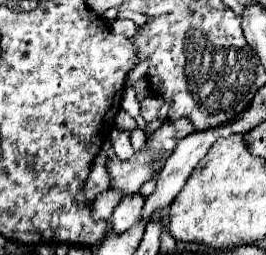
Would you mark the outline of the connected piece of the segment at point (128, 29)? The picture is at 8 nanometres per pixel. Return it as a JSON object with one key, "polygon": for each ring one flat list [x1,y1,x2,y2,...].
{"polygon":[[116,19,116,21,112,23,112,27,110,27,110,29,112,29,112,33,120,33,120,35,124,35,124,37,132,39,132,35,134,35,140,27,138,27,138,25,134,25,132,21,126,21,126,19,124,19,124,21,118,21,118,19]]}

